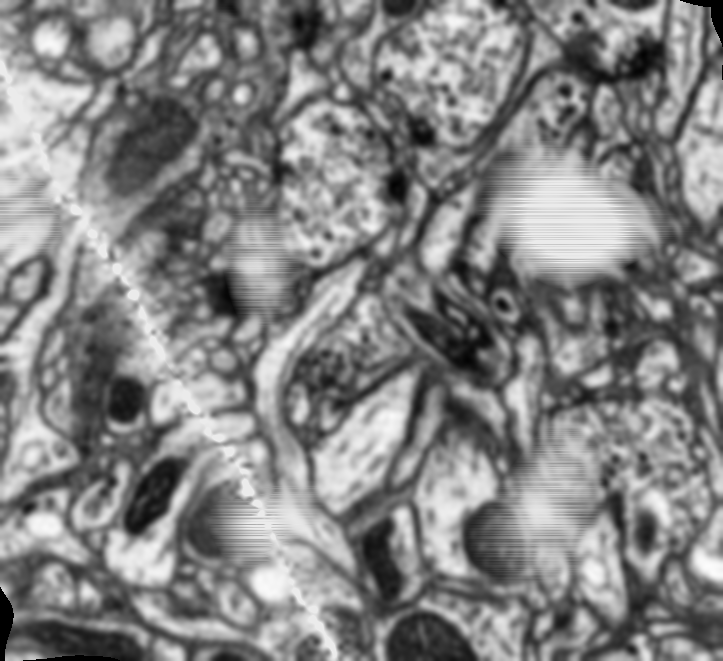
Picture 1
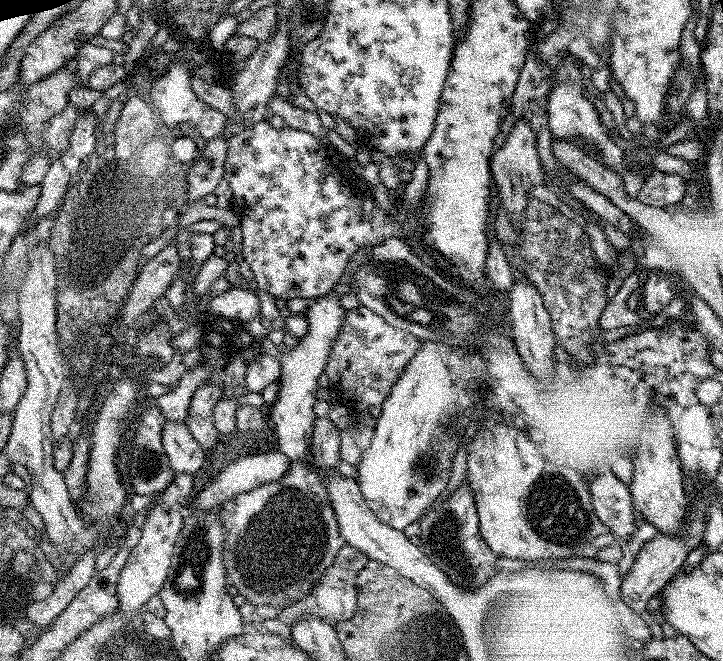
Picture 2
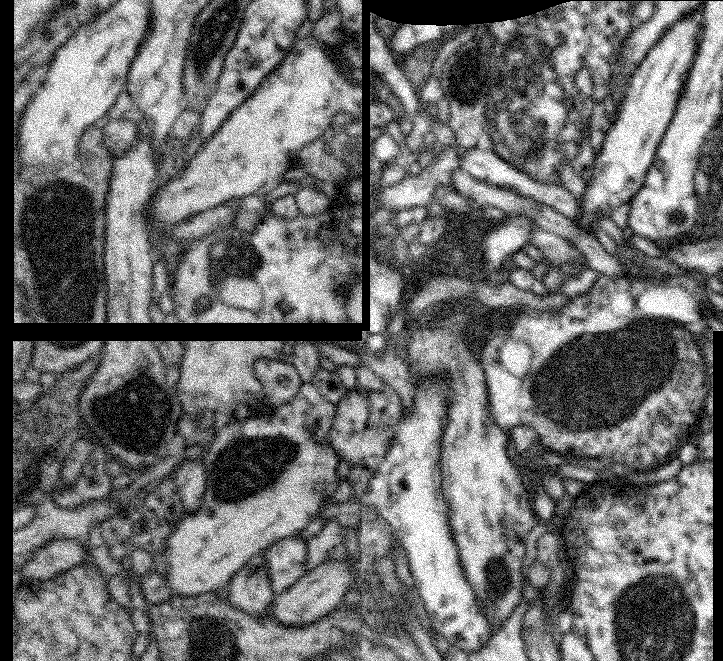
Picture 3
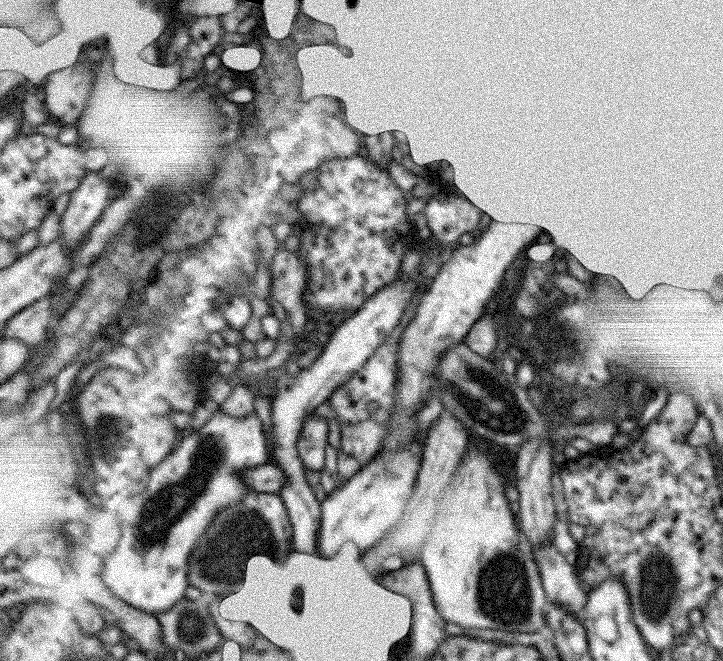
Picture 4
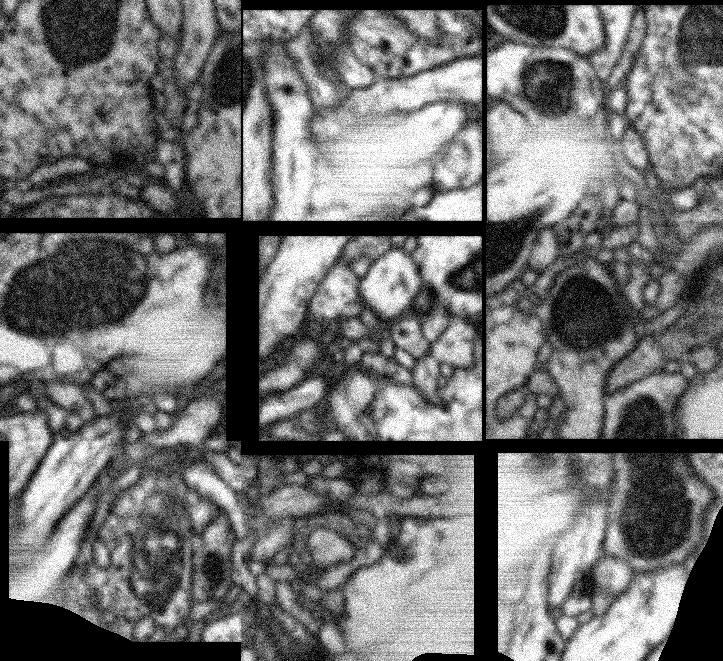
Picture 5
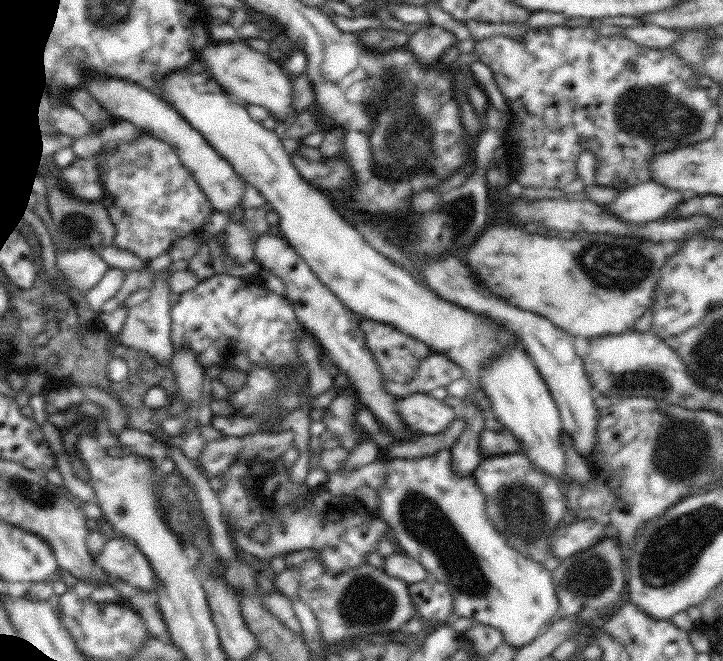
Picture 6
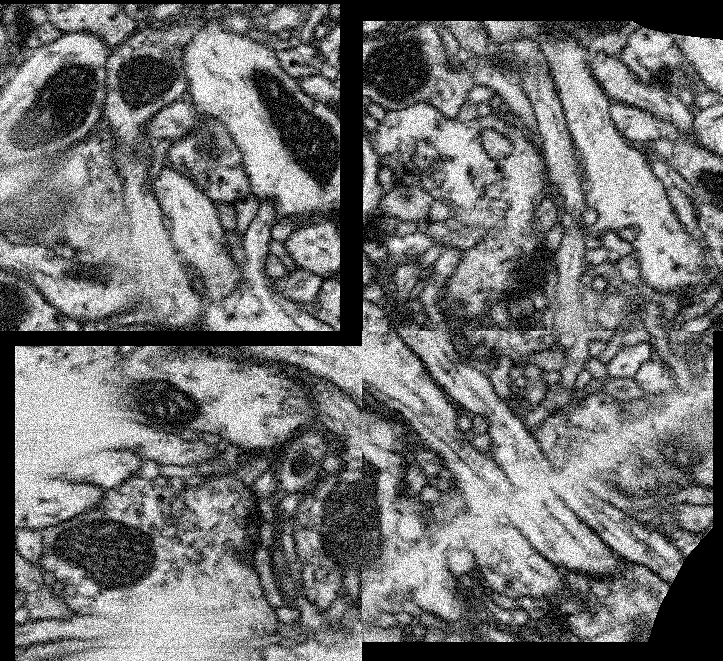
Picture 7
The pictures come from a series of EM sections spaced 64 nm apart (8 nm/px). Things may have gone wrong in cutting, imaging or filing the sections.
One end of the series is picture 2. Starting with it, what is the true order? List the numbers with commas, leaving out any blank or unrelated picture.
2, 1, 4, 6, 7, 5, 3

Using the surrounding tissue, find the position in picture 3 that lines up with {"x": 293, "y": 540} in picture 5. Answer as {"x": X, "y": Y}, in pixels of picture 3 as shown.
{"x": 379, "y": 160}

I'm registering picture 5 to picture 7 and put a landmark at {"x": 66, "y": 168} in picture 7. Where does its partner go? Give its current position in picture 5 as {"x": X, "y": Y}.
{"x": 455, "y": 15}

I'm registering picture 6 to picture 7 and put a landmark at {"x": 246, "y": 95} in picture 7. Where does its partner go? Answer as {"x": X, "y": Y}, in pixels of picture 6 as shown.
{"x": 487, "y": 564}

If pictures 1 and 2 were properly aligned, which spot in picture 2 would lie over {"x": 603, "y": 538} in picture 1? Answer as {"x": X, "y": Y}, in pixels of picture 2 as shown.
{"x": 658, "y": 472}

